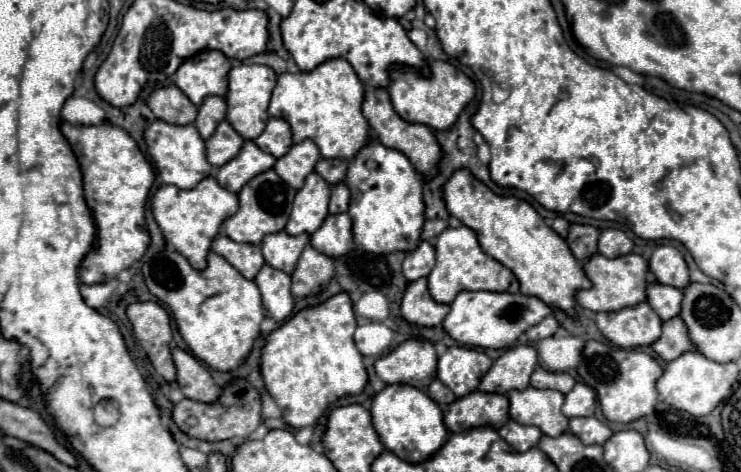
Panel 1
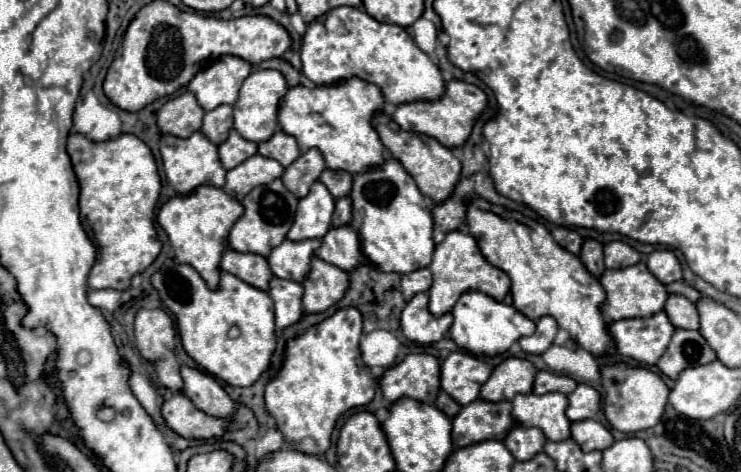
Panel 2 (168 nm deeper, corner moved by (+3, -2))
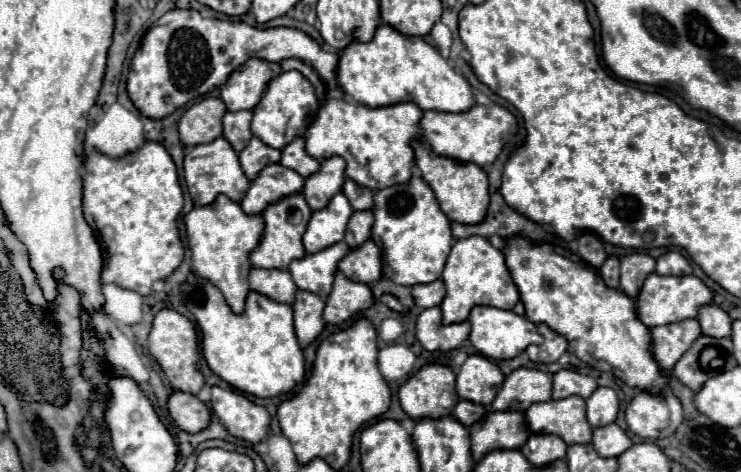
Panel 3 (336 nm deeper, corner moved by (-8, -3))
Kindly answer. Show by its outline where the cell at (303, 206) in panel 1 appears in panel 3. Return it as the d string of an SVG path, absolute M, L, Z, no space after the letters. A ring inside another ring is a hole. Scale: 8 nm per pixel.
M342 192L336 194L324 210L312 212L306 234L302 238L306 252L312 254L316 250L322 250L324 246L340 242L344 238L344 230L352 212L354 210Z

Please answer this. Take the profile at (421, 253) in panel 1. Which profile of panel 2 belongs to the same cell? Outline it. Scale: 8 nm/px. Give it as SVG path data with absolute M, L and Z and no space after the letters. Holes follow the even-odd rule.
M417 269L417 271L401 277L401 291L407 301L417 293L427 291L429 287L431 287L431 271L429 269Z

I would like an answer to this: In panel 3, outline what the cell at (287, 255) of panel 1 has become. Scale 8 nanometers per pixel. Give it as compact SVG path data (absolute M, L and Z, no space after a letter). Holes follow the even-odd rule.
M336 242L320 252L306 254L300 260L292 260L292 264L290 264L292 280L296 282L298 288L314 292L320 298L326 298L330 294L330 288L334 282L336 266L348 250L350 250L350 246L346 242Z

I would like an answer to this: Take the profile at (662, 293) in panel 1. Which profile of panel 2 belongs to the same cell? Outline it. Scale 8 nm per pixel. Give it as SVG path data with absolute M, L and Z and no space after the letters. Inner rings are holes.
M669 295L665 313L669 315L669 321L673 321L677 329L699 329L697 307L681 295Z

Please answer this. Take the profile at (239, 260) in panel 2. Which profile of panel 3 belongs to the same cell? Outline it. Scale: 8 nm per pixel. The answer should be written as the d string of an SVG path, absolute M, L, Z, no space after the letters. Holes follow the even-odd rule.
M250 268L250 288L284 304L294 302L296 294L296 284L292 278L288 278L288 270L264 270L264 268Z

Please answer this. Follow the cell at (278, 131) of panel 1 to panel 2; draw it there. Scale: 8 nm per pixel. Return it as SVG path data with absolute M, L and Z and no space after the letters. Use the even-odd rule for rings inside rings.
M277 131L269 141L261 143L259 153L263 157L279 161L283 167L289 167L301 155L301 151L297 147L297 141L293 137L289 137L287 133L283 133L283 131Z

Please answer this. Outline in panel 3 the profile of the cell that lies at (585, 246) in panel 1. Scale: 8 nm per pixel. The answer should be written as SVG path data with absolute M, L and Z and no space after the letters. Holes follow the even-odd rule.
M614 256L606 258L598 272L610 288L618 288L618 284L620 284L620 262L618 262L618 258L614 258Z

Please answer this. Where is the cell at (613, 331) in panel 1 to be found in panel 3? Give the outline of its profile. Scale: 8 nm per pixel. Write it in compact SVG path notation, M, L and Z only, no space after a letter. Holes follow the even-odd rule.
M680 320L668 326L656 326L652 332L652 356L660 368L672 370L680 356L702 334L696 320Z

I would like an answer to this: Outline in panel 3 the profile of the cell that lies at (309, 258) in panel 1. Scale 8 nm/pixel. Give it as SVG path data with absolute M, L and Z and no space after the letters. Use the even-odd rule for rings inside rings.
M336 272L336 282L332 284L332 294L326 298L324 320L328 324L340 324L352 318L356 312L368 308L374 302L372 290L368 284L352 282L344 274Z

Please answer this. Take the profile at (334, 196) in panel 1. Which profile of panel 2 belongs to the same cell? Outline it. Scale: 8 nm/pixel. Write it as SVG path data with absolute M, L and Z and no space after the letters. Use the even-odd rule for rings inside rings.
M349 197L337 199L335 213L333 213L333 227L343 227L351 223L351 201Z

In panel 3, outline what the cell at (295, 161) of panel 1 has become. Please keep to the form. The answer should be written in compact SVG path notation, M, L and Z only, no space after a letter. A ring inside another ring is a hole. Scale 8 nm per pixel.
M332 156L320 162L320 170L304 180L302 194L312 210L320 210L328 200L342 190L346 162L340 156Z

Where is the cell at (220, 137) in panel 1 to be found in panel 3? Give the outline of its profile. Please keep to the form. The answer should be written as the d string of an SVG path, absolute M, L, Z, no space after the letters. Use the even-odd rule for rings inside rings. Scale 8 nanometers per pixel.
M252 136L252 140L248 142L248 146L246 146L238 156L240 156L240 164L242 164L244 174L252 180L252 178L256 178L256 174L258 174L264 166L274 164L274 162L280 160L280 150L270 148L270 146L266 146L260 138Z

